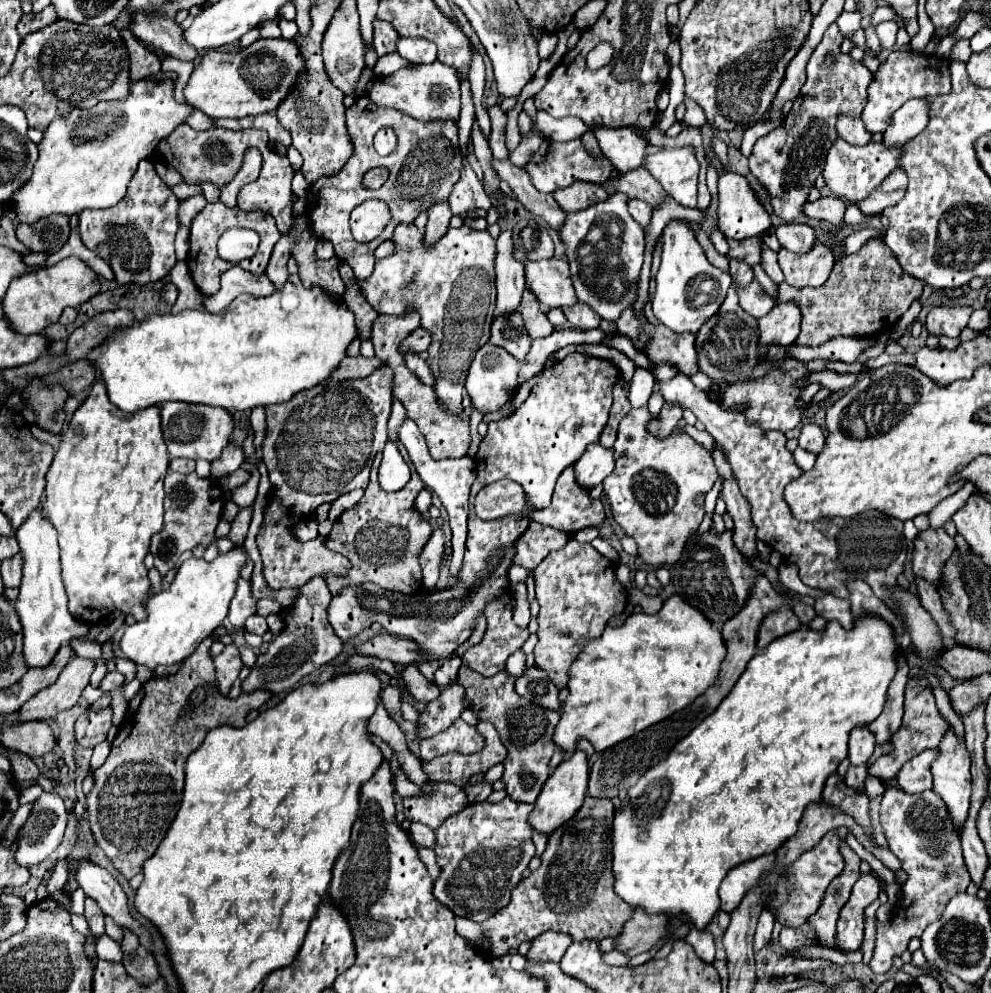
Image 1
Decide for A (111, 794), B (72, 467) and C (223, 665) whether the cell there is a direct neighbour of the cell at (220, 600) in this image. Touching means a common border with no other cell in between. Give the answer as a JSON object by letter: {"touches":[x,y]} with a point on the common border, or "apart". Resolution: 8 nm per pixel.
{"A":{"touches":[195,648]},"B":{"touches":[145,608]},"C":"apart"}

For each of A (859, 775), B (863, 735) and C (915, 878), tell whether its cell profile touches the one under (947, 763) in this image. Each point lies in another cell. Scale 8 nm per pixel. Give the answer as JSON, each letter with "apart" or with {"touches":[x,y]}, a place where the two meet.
{"A":"apart","B":"apart","C":{"touches":[947,808]}}

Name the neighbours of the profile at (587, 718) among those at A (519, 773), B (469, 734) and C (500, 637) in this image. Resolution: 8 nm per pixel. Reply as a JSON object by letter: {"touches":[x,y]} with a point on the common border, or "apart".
{"A":{"touches":[554,729]},"B":"apart","C":"apart"}

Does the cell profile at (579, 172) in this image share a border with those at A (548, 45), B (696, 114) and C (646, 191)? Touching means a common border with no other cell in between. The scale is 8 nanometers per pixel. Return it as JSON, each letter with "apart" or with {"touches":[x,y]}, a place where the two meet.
{"A":"apart","B":"apart","C":{"touches":[608,177]}}

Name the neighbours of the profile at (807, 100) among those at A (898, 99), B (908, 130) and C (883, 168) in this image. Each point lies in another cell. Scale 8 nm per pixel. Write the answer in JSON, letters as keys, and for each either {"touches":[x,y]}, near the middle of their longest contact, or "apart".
{"A":{"touches":[866,95]},"B":"apart","C":{"touches":[826,155]}}

